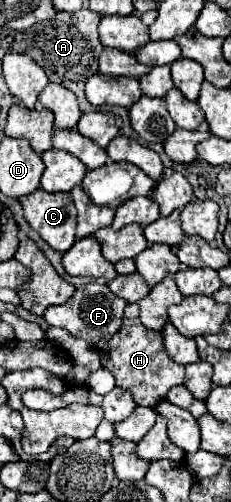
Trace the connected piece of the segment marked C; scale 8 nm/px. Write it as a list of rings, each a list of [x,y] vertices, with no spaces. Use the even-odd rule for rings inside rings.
[[[35,190],[19,198],[25,220],[33,230],[55,250],[67,252],[75,242],[75,224],[77,212],[71,202],[69,192],[49,194],[45,190]]]

